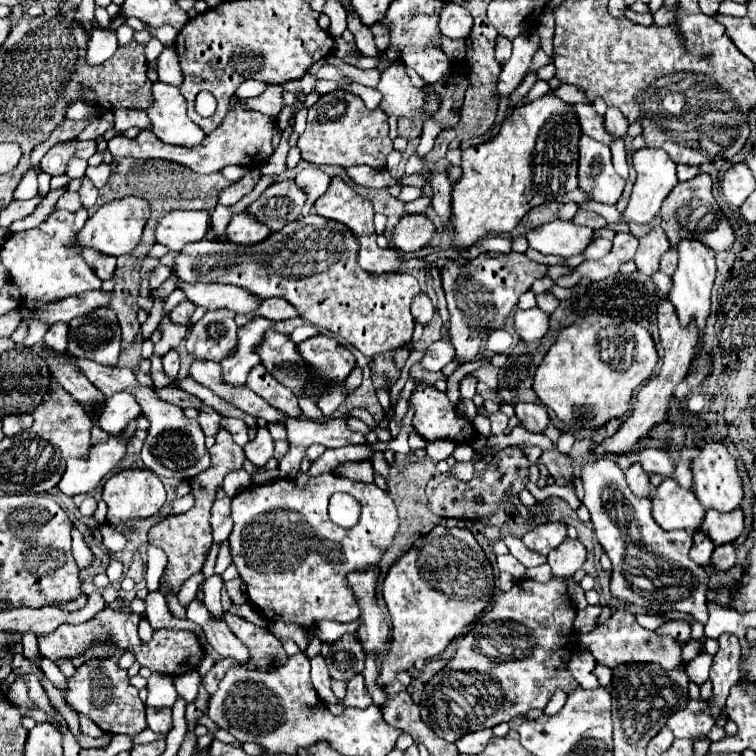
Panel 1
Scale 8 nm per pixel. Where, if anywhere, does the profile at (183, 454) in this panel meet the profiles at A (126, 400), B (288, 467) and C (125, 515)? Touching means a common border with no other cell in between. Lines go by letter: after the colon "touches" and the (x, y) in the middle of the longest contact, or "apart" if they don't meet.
A: touches (138, 403)
B: apart
C: touches (153, 472)

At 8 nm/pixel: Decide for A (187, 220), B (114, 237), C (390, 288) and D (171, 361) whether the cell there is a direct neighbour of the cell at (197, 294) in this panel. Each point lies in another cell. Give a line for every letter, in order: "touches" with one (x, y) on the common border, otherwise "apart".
A: apart
B: apart
C: touches (224, 283)
D: apart

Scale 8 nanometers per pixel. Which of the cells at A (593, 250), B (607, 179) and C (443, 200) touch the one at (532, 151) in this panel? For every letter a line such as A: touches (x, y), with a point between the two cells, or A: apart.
A: apart
B: touches (578, 161)
C: touches (450, 207)

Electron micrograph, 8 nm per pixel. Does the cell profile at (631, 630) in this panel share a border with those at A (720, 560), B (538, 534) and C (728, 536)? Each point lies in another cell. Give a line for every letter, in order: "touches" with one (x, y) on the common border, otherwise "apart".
A: apart
B: apart
C: apart

